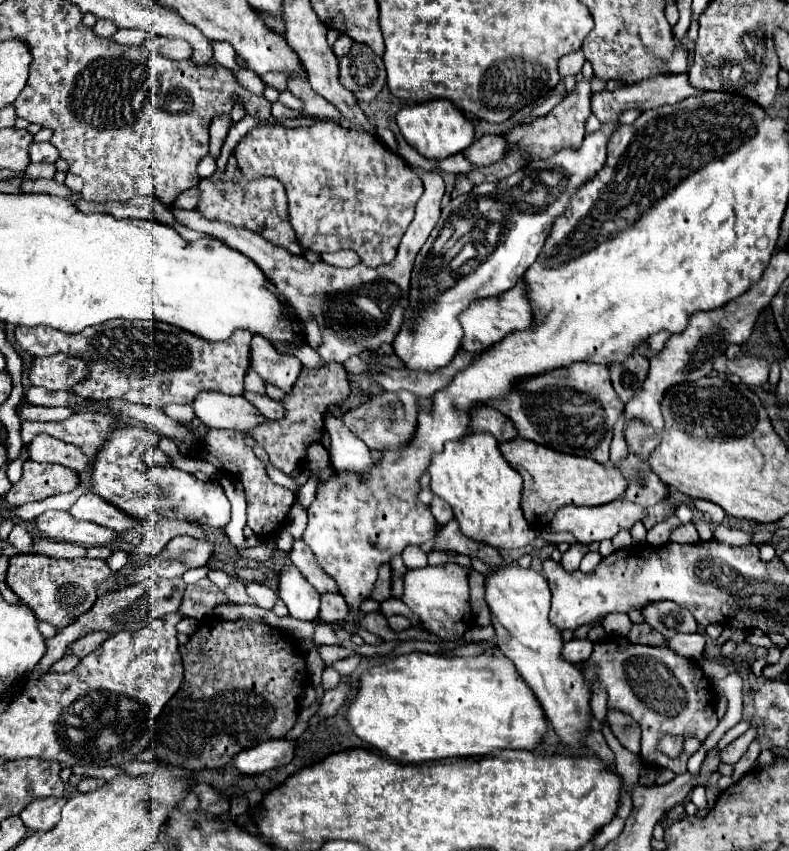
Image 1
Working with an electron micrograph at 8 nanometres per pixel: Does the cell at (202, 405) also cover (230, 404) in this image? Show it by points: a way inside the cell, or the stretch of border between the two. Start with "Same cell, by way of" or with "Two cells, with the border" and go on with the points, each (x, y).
Same cell, by way of (216, 405)

